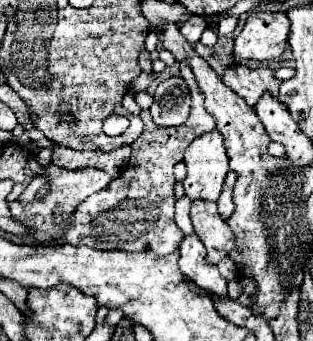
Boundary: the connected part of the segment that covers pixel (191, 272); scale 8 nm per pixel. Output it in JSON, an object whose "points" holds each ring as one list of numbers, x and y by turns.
{"points":[[195,234,185,236,179,252,179,268,191,282,195,282,203,290,213,292,219,298,227,298,227,280,221,278,215,264,205,260,205,246]]}

